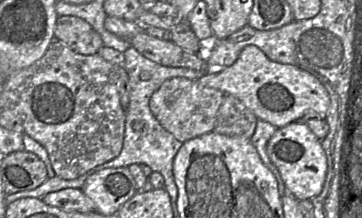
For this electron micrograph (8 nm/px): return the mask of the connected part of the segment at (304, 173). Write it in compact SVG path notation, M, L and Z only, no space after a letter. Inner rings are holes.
M304 120L277 128L267 143L267 154L280 172L292 197L304 201L311 200L321 193L326 179L327 158L321 140L309 129Z

